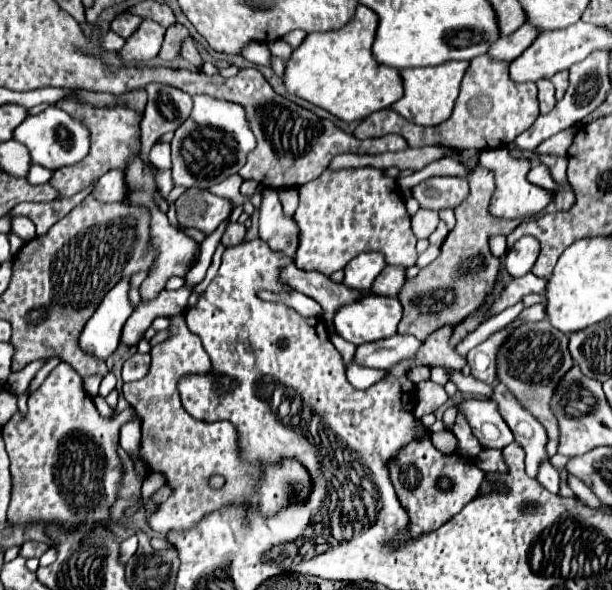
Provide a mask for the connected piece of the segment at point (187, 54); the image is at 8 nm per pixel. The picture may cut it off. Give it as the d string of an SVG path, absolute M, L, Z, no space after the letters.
M188 38L188 42L182 46L182 56L184 56L186 60L190 60L190 62L196 66L196 70L202 72L202 58L200 58L200 54L198 54L192 38Z

